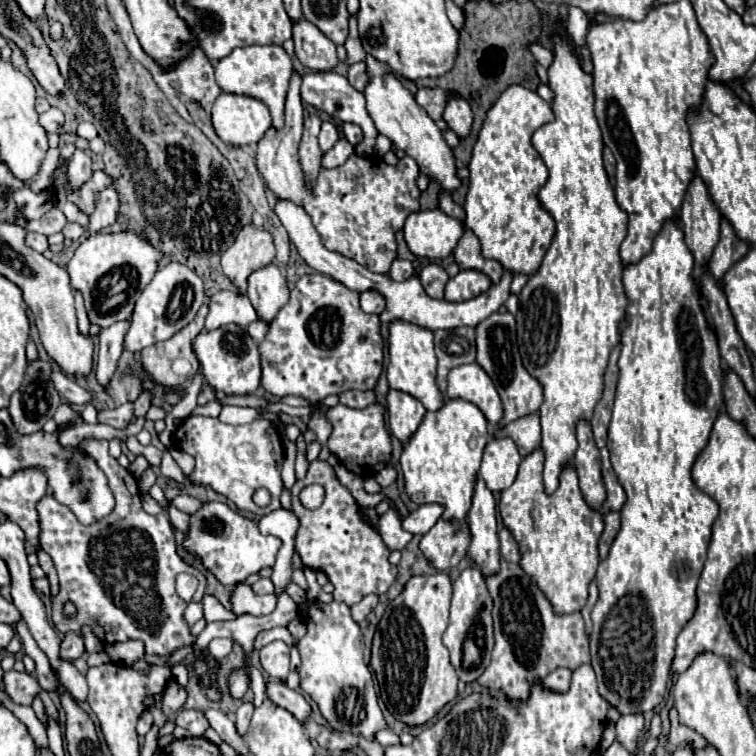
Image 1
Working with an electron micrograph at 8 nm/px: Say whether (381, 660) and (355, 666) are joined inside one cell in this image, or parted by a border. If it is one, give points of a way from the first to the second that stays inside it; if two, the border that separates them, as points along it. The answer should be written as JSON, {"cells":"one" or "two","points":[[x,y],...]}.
{"cells":"two","points":[[369,665],[369,669],[371,669],[374,673],[374,680],[376,680],[376,686],[378,688],[379,697]]}

